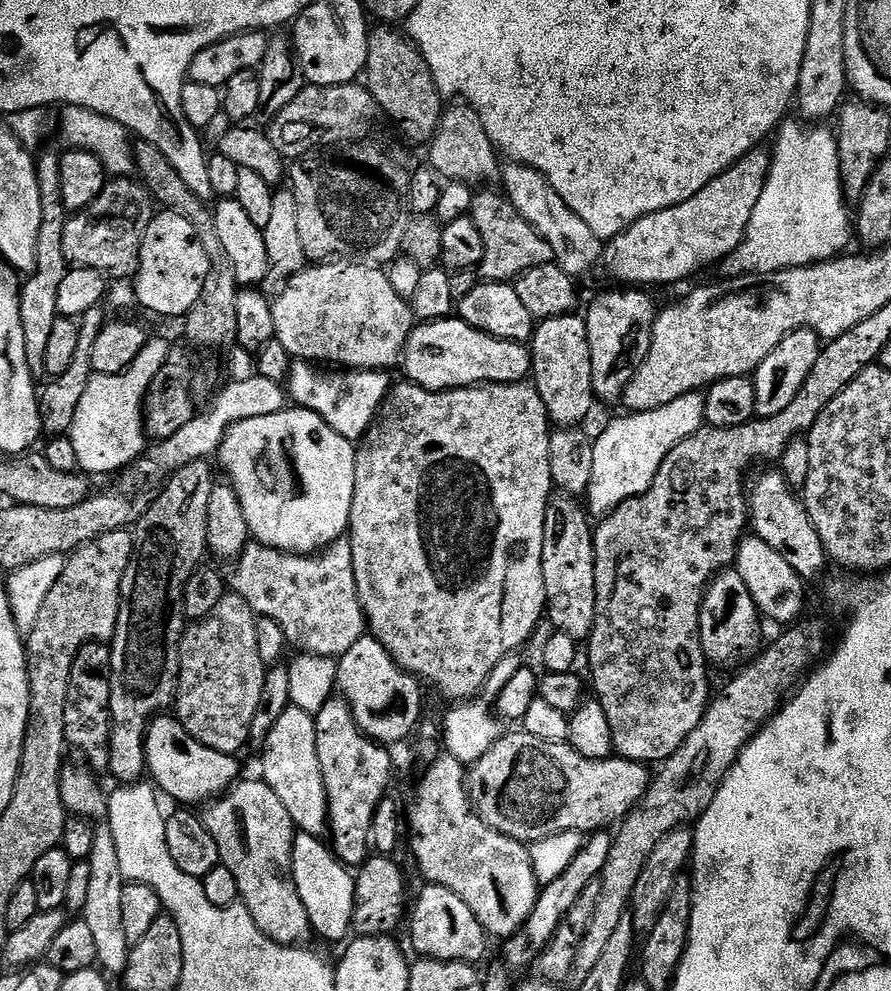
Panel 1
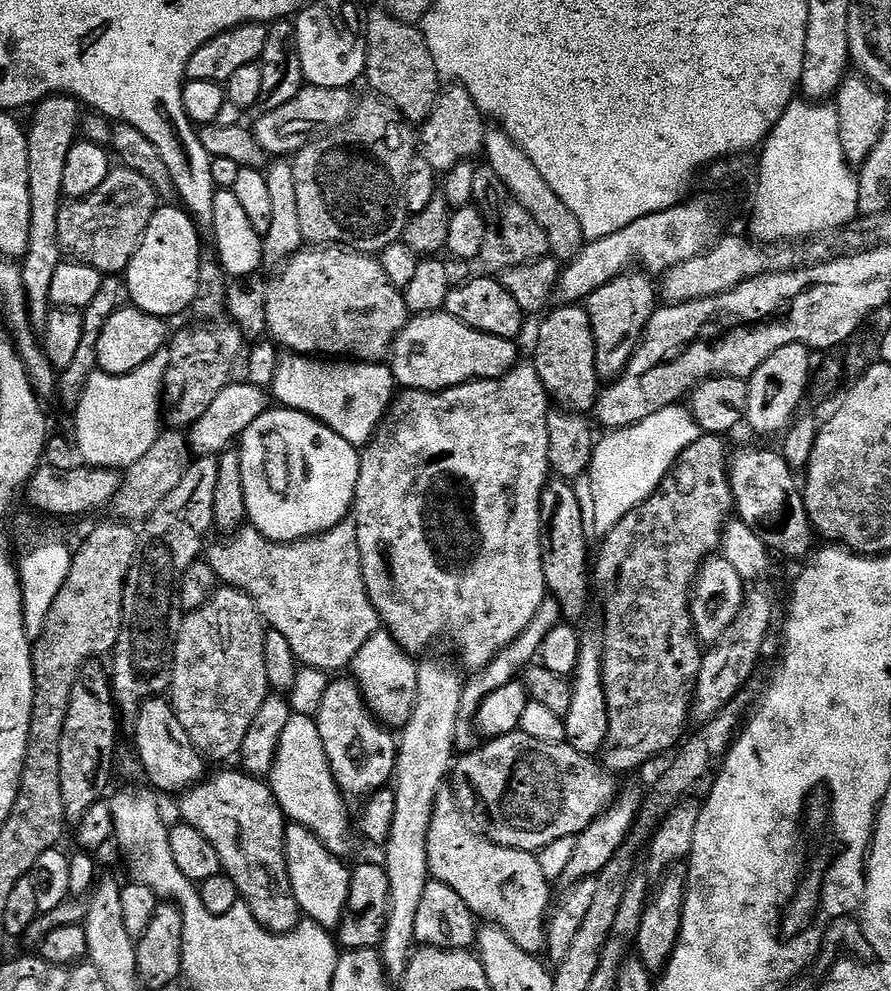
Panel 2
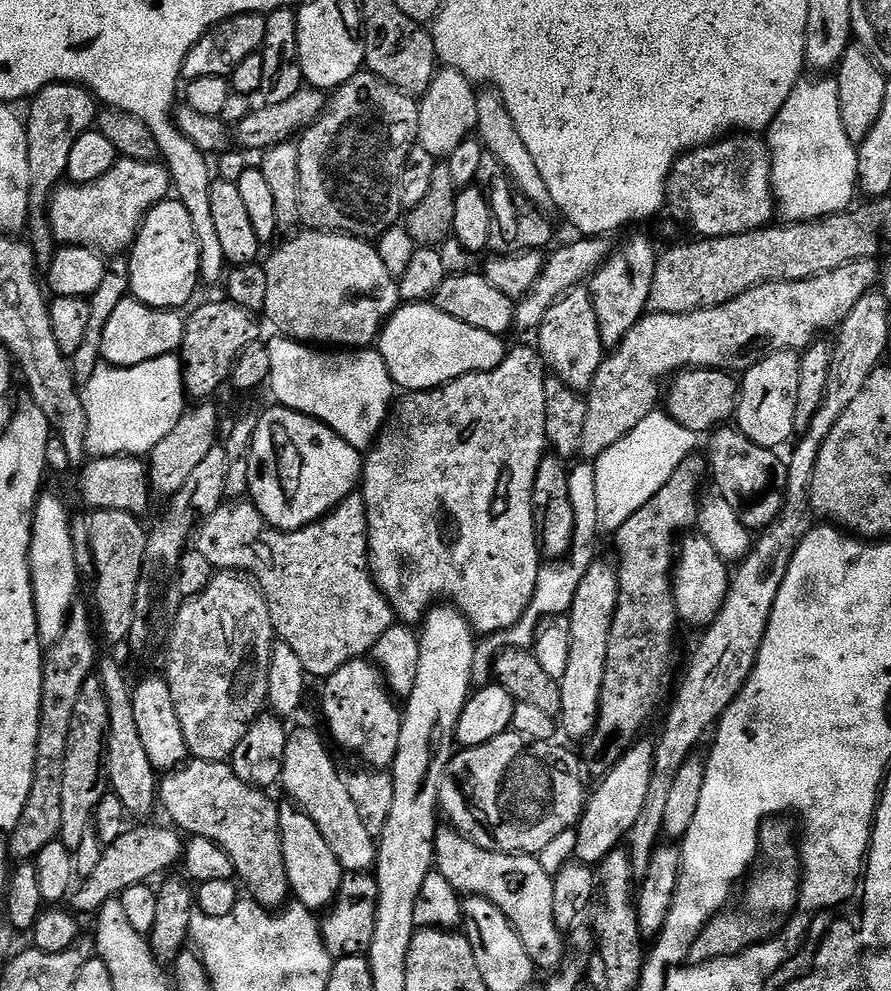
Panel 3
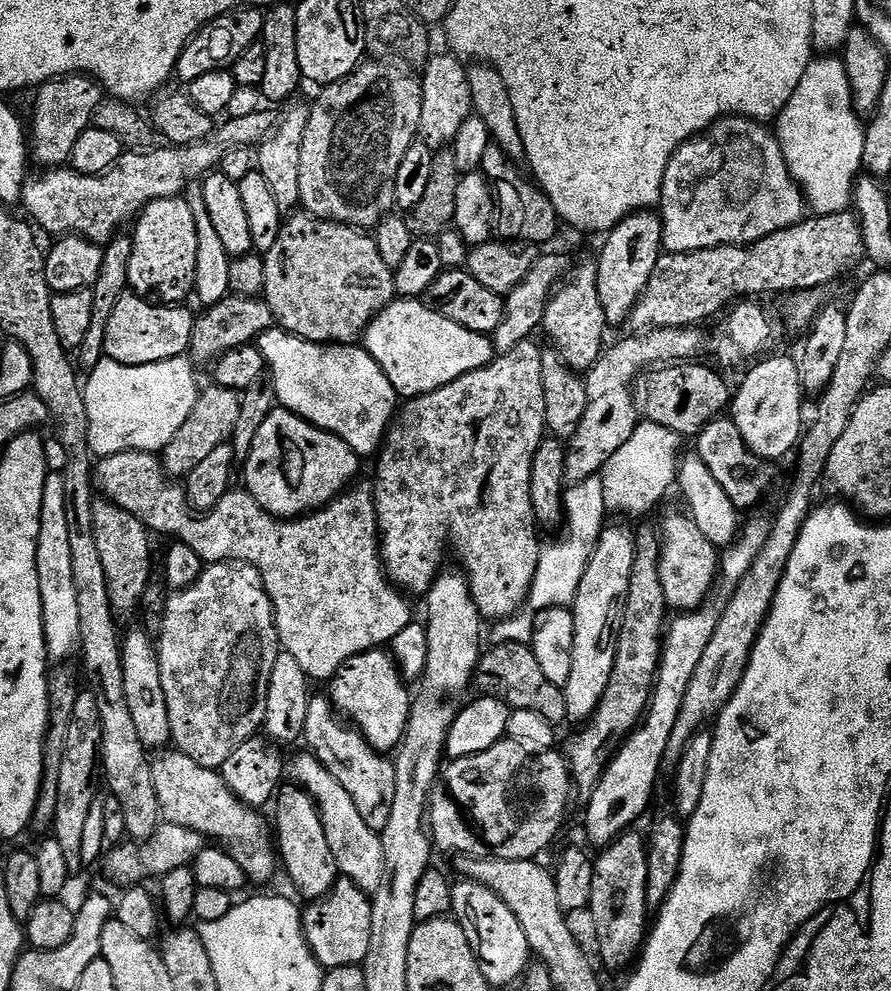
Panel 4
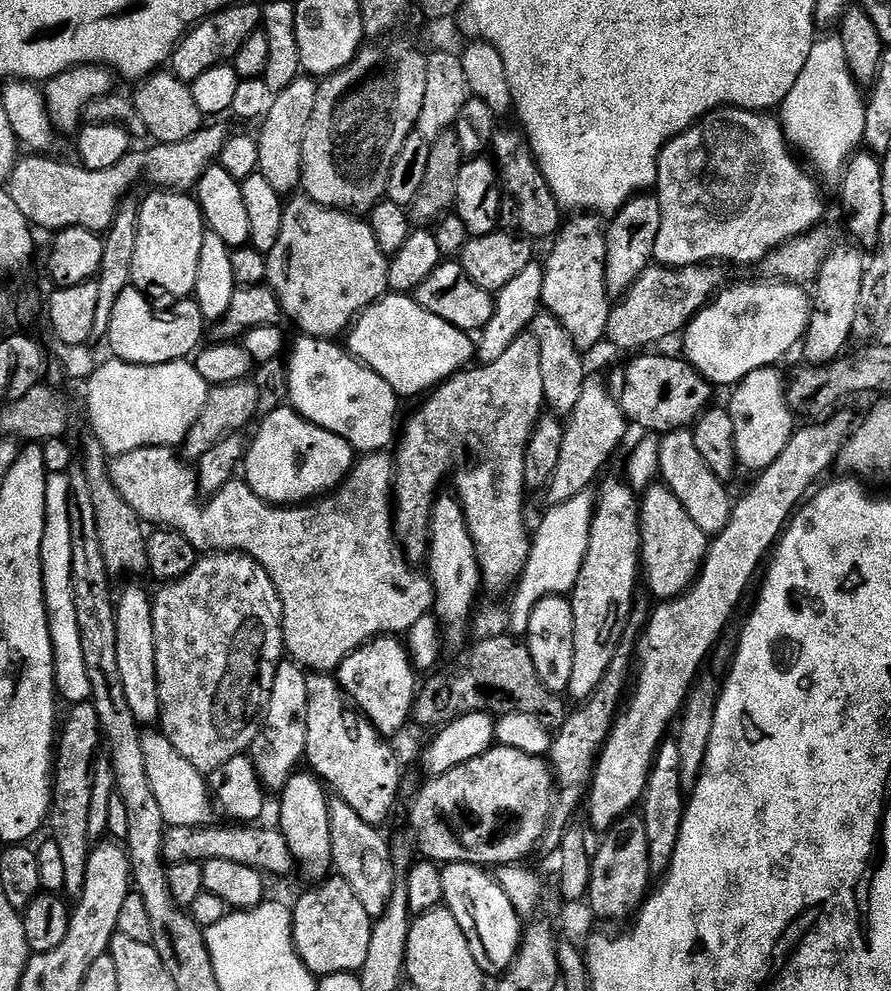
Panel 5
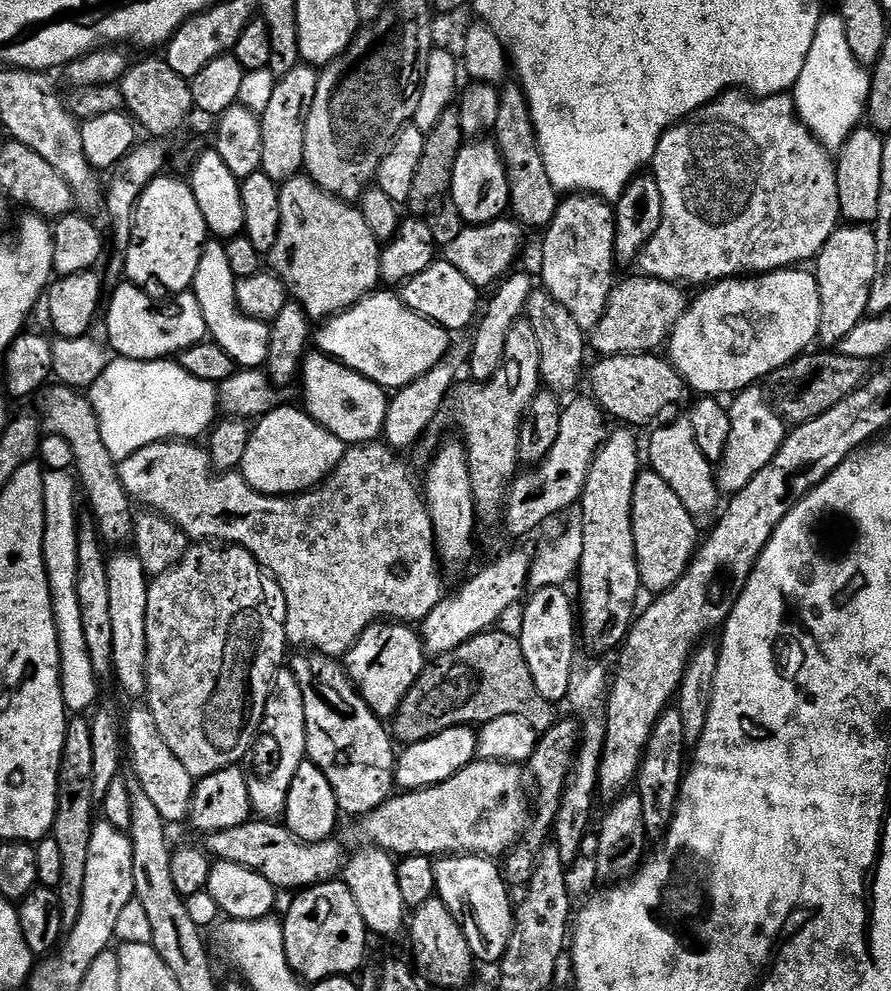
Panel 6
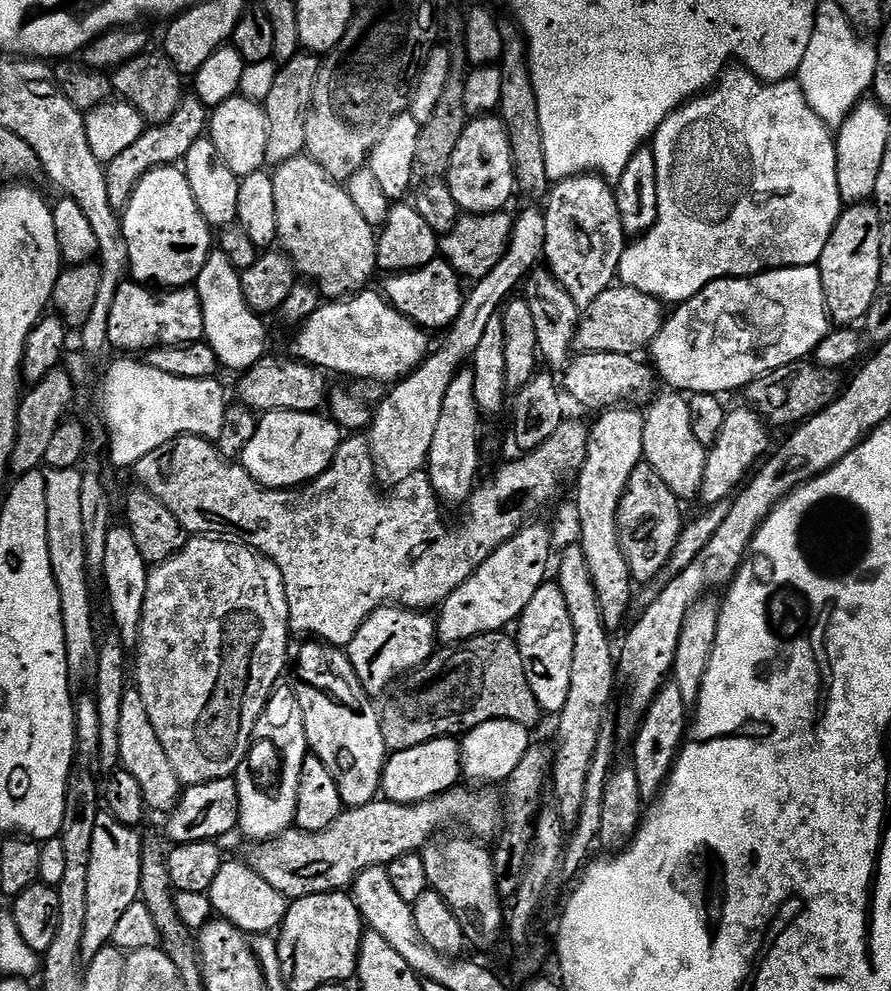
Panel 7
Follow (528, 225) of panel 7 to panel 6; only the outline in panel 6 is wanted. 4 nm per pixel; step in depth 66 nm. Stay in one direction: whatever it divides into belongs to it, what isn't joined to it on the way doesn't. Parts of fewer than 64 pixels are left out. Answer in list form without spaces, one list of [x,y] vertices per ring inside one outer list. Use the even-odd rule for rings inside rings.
[[[467,339],[460,340],[451,345],[448,355],[444,360],[438,362],[436,366],[414,382],[410,386],[399,389],[388,401],[388,413],[386,414],[386,426],[384,427],[383,439],[389,448],[401,450],[408,448],[411,444],[416,444],[420,440],[420,435],[432,424],[432,419],[440,410],[440,406],[445,405],[458,377],[456,372],[465,371],[468,368],[468,360],[472,357],[472,346]]]

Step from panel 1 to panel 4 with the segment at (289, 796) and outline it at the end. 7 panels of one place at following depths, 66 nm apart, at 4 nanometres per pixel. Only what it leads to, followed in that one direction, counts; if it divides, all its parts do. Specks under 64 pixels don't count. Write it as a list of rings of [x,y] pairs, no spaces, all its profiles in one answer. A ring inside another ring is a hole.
[[[308,750],[290,760],[290,776],[295,783],[308,791],[310,798],[314,798],[318,806],[322,826],[326,830],[326,842],[330,842],[339,875],[352,880],[363,892],[379,892],[386,880],[380,833],[366,826],[362,814],[358,814],[358,806],[354,806],[354,798],[346,794],[342,782],[338,782],[338,778],[334,778],[334,774],[330,774],[330,770],[322,766],[320,759]]]

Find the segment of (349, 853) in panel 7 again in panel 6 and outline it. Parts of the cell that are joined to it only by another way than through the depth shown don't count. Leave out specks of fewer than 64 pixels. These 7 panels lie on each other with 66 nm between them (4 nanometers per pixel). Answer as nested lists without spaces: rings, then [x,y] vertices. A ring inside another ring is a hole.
[[[477,758],[450,778],[446,778],[446,782],[420,788],[416,792],[401,791],[393,794],[385,804],[378,806],[378,810],[359,817],[357,824],[360,825],[356,828],[360,835],[359,843],[381,848],[383,852],[391,852],[396,858],[439,858],[445,854],[503,857],[515,844],[520,843],[530,819],[530,796],[529,793],[528,796],[524,793],[526,772],[520,768],[523,767],[516,762]],[[253,818],[247,824],[230,830],[218,830],[203,837],[202,847],[216,860],[238,862],[266,878],[278,890],[303,890],[313,884],[325,884],[341,875],[346,863],[346,851],[336,838],[307,844],[300,840],[283,823],[268,818]]]

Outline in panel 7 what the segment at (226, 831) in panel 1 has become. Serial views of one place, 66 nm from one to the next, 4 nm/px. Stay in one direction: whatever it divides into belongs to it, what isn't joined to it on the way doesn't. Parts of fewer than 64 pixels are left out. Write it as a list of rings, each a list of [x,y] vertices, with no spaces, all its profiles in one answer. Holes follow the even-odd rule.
[[[135,686],[124,689],[122,698],[122,719],[118,721],[118,750],[120,764],[127,772],[134,774],[138,786],[142,786],[142,796],[146,798],[149,809],[153,813],[167,814],[180,799],[182,785],[174,766],[170,766],[170,758],[166,758],[166,750],[162,750],[162,742],[158,742],[158,734],[154,734],[154,726],[150,726],[150,714],[146,714],[146,702],[142,702],[142,694]]]

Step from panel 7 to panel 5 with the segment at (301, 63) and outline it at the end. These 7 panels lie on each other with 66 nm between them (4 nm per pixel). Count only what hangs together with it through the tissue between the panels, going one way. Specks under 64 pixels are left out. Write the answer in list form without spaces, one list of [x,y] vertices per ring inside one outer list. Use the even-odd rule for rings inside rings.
[[[301,74],[294,82],[290,82],[290,86],[273,95],[270,110],[259,125],[260,132],[256,136],[258,170],[270,181],[270,186],[278,190],[281,198],[295,193],[301,187],[302,142],[306,142],[306,126],[310,126],[314,102],[318,102],[317,81],[307,74]]]

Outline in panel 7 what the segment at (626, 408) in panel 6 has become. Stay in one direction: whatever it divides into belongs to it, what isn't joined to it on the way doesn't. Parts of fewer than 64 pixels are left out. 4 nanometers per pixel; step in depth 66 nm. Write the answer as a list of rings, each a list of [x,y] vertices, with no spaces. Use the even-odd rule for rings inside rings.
[[[580,352],[573,355],[568,367],[562,372],[562,388],[569,401],[577,400],[584,408],[593,408],[593,413],[599,414],[609,408],[624,405],[639,405],[639,400],[648,402],[657,395],[658,376],[651,363],[643,364],[635,355],[610,354],[609,352]]]

